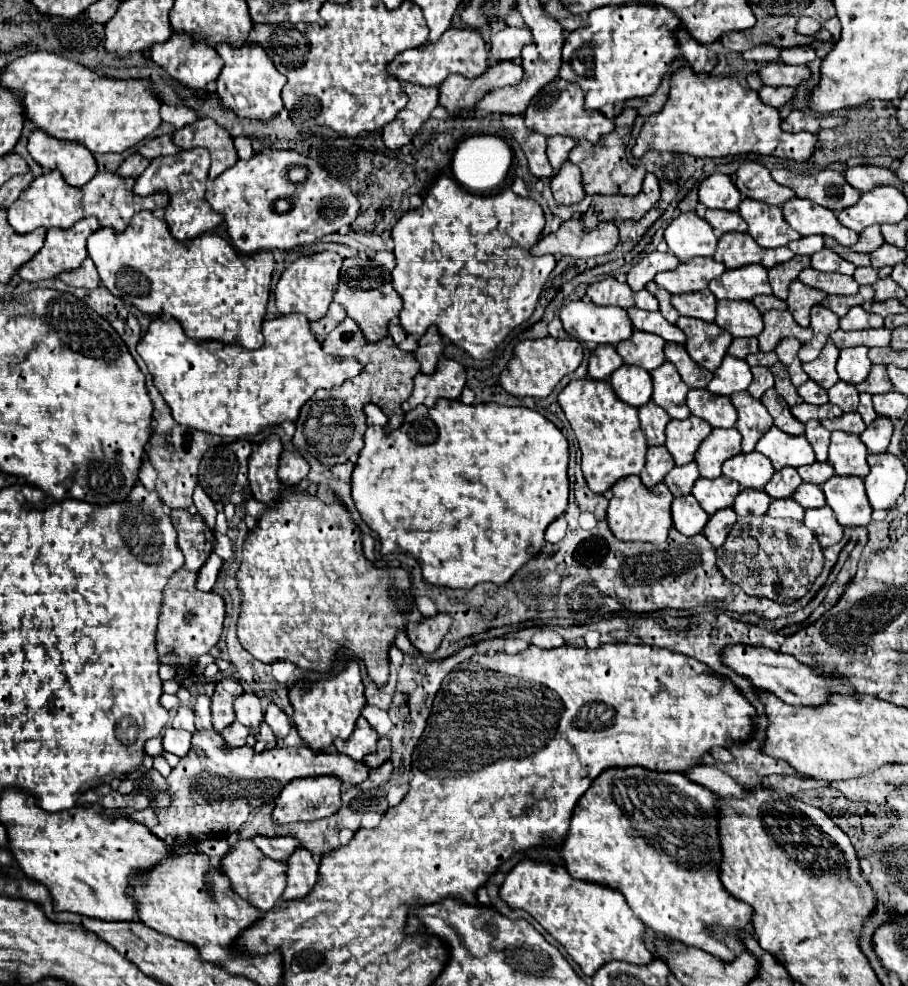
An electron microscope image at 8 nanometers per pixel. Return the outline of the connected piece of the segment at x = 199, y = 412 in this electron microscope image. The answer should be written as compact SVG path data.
M283 315L265 321L263 335L263 347L245 351L245 347L235 343L221 343L215 339L191 339L183 333L183 327L173 317L161 317L151 321L147 333L137 345L137 353L145 361L149 373L153 375L157 391L171 407L173 419L177 423L231 439L255 435L261 429L269 425L281 425L283 421L295 421L303 403L307 403L319 387L331 389L333 385L341 385L343 381L359 375L363 369L357 359L341 359L325 353L321 343L313 335L305 315Z

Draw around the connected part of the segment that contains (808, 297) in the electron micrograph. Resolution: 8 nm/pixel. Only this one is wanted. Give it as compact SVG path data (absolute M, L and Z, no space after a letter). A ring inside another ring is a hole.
M795 279L789 287L789 297L787 301L787 309L791 311L793 319L801 325L801 327L809 327L809 311L813 305L819 305L823 299L827 297L827 293L817 291L805 283L801 283L799 279Z

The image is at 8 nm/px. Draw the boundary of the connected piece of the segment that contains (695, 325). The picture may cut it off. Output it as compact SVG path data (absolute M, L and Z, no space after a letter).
M679 317L677 327L687 335L685 347L691 359L705 369L715 371L727 355L727 347L733 337L715 323L707 323L693 317Z

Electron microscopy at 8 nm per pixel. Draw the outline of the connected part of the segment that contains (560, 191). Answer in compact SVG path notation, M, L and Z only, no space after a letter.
M567 161L565 167L559 169L551 181L551 191L557 205L573 205L585 197L585 191L581 187L581 173L577 167L573 167L573 163Z

